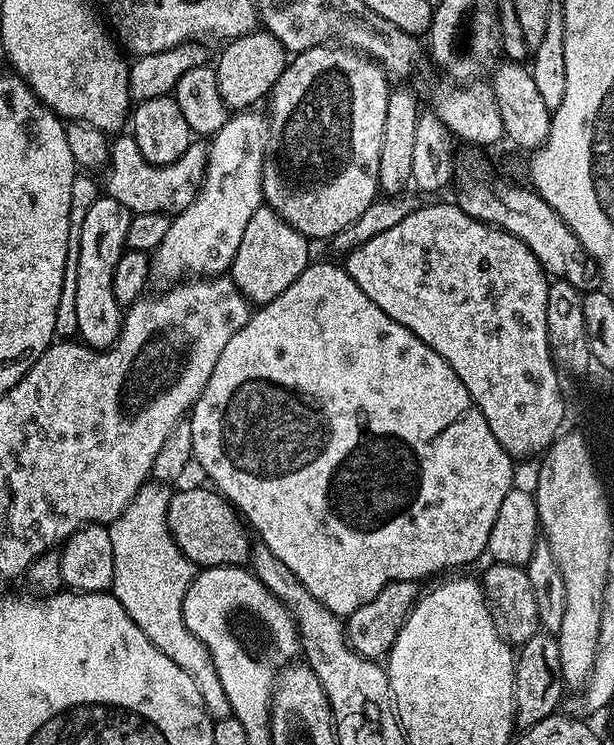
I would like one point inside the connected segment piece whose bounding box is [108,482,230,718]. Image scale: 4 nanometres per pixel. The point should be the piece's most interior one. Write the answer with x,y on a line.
152,573

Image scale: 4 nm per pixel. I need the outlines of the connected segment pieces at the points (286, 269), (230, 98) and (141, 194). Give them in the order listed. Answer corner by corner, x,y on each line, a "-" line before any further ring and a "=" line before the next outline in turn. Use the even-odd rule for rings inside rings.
262,206
254,210
246,230
242,234
242,243
238,245
238,254
234,254
234,262
230,269
230,279
238,286
238,290
248,299
249,305
263,306
274,302
298,274
308,269
309,237
304,236
294,226
286,223
272,208
=
267,30
248,32
236,40
227,41
221,48
224,49
220,52
220,61
215,61
214,67
218,78
218,91
229,110
248,110
259,105
256,103
260,99
263,101
271,93
290,59
278,38
271,36
=
120,134
110,144
106,171
103,173
103,191
110,198
122,202
122,206
126,206
134,214
175,214
194,202
207,165
207,143
193,142
186,154
182,154
182,158
178,158
173,164
151,164
146,162
146,158
142,158
142,150
138,150
138,142
133,136

